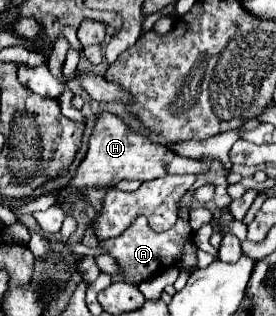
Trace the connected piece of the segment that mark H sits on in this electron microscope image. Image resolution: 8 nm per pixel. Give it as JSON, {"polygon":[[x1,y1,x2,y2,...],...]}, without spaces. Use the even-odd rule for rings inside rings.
{"polygon":[[101,113,95,123,95,133,89,139,89,151,83,163,77,169,77,175,71,179,71,187,109,187,119,183,121,179,139,179,139,181,151,181,165,175,183,175,193,173,201,175,209,171,209,165,201,159,185,159,159,143,149,141,147,137,133,133,123,121,111,113]]}

